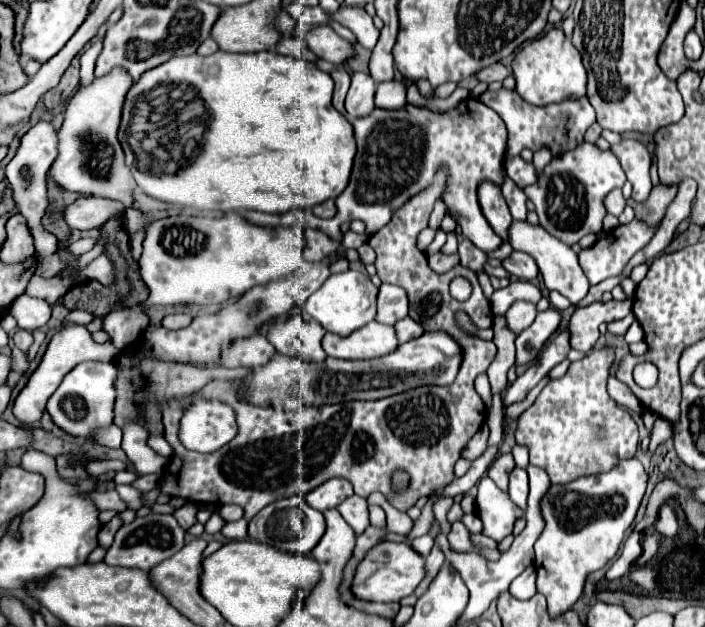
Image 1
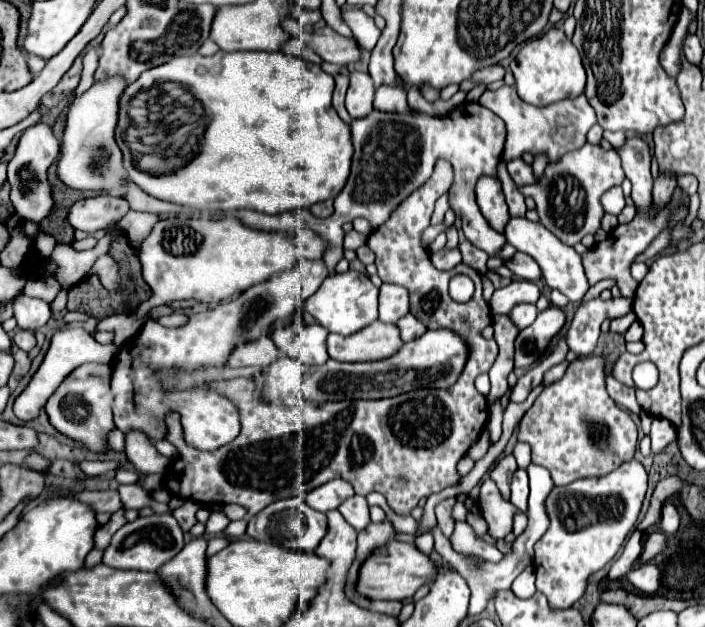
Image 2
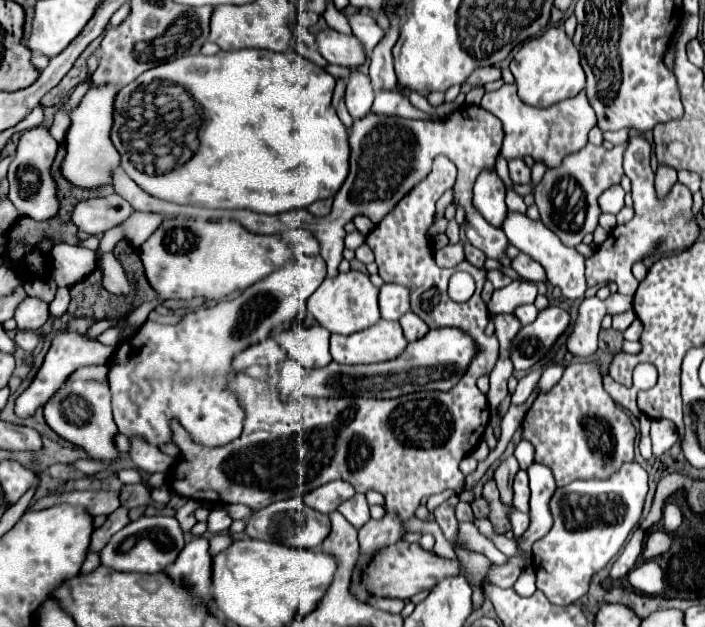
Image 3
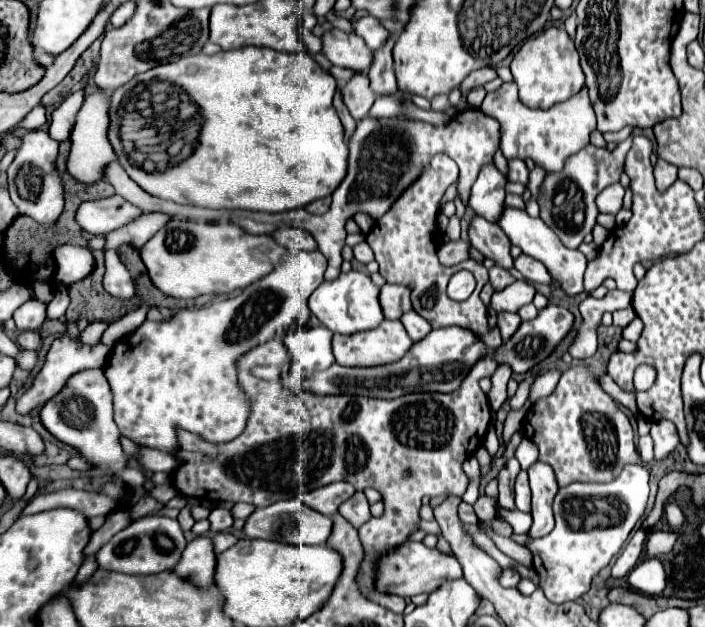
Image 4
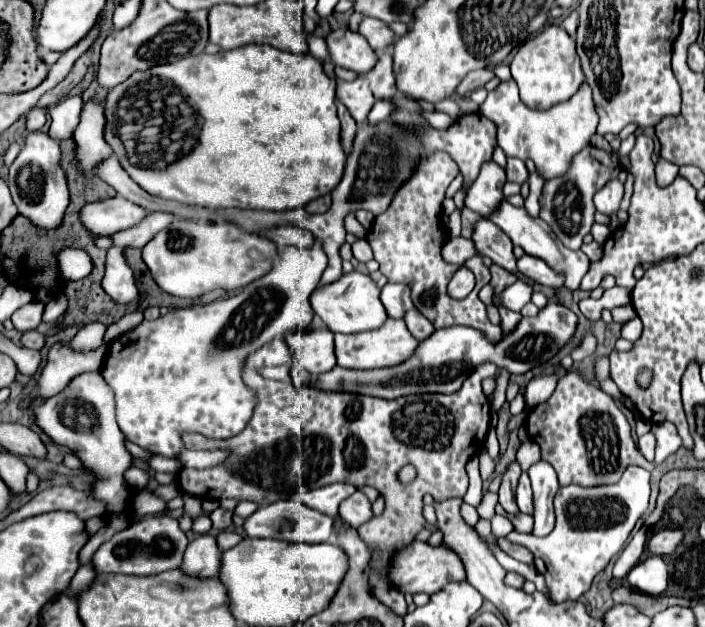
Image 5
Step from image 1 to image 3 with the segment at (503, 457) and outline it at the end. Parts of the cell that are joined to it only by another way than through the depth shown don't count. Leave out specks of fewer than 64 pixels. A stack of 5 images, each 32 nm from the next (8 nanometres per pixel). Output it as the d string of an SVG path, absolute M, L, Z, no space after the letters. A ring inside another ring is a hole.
M510 456L498 466L498 470L494 474L494 480L496 480L498 490L500 490L500 500L506 506L512 506L512 480L514 480L518 470L520 470L518 460L514 456Z

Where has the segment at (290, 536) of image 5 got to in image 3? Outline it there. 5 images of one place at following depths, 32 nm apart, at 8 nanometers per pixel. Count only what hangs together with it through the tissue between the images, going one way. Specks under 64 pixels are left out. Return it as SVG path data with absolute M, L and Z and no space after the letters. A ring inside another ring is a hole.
M288 498L274 502L262 510L256 510L248 522L246 522L246 536L258 538L258 540L268 540L284 546L296 546L296 548L316 548L320 546L326 536L330 534L330 518L326 514L320 514L304 504L302 498Z

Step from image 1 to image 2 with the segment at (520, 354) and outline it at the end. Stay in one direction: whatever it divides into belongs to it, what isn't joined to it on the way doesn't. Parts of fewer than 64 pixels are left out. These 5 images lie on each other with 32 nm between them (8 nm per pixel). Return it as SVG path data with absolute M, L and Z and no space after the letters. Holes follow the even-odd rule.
M550 306L538 314L536 322L520 330L514 342L514 366L530 368L548 350L552 338L564 328L566 314L558 306Z

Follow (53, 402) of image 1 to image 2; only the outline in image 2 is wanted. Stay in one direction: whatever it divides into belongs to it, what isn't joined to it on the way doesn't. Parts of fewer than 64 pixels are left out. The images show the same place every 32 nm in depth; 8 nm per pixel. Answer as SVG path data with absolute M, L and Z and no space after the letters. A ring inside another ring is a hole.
M84 364L72 372L58 392L46 402L44 410L50 424L74 442L82 442L96 454L108 454L108 434L114 430L112 420L112 392L110 392L110 366L108 364Z

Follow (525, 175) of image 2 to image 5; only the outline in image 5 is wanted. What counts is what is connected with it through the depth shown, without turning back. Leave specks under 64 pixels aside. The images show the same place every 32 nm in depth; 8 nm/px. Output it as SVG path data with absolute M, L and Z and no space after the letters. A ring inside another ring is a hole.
M508 158L506 178L508 178L508 182L516 182L516 184L526 182L528 180L528 170L526 170L524 162L522 160L516 160L516 158Z

